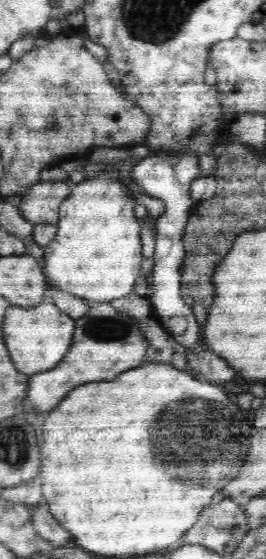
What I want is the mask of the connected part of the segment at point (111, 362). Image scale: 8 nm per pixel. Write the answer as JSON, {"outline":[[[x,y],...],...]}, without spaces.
{"outline":[[[101,302],[89,308],[89,313],[76,320],[73,332],[73,344],[65,358],[51,370],[30,376],[26,406],[23,412],[53,410],[59,400],[63,400],[75,386],[97,382],[97,380],[113,380],[117,374],[126,371],[145,361],[147,337],[133,319],[122,314],[110,302]]]}

